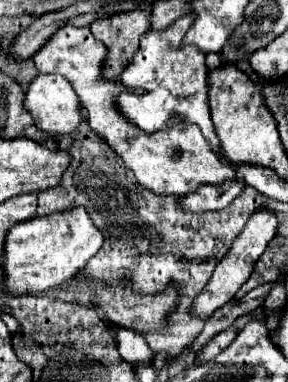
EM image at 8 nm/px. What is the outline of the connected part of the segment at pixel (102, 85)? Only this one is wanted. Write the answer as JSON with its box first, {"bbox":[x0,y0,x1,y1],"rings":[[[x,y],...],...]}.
{"bbox":[34,26,236,196],"rings":[[[64,26],[34,54],[34,62],[40,74],[60,74],[72,84],[82,106],[88,112],[88,126],[110,144],[110,148],[136,174],[138,182],[144,188],[150,188],[156,194],[186,196],[202,184],[220,184],[222,180],[236,178],[236,172],[210,150],[206,138],[198,130],[198,124],[180,122],[152,134],[140,130],[136,124],[130,124],[116,106],[118,94],[122,94],[124,84],[120,84],[118,80],[102,78],[106,54],[106,46],[92,36],[88,26]]]}

